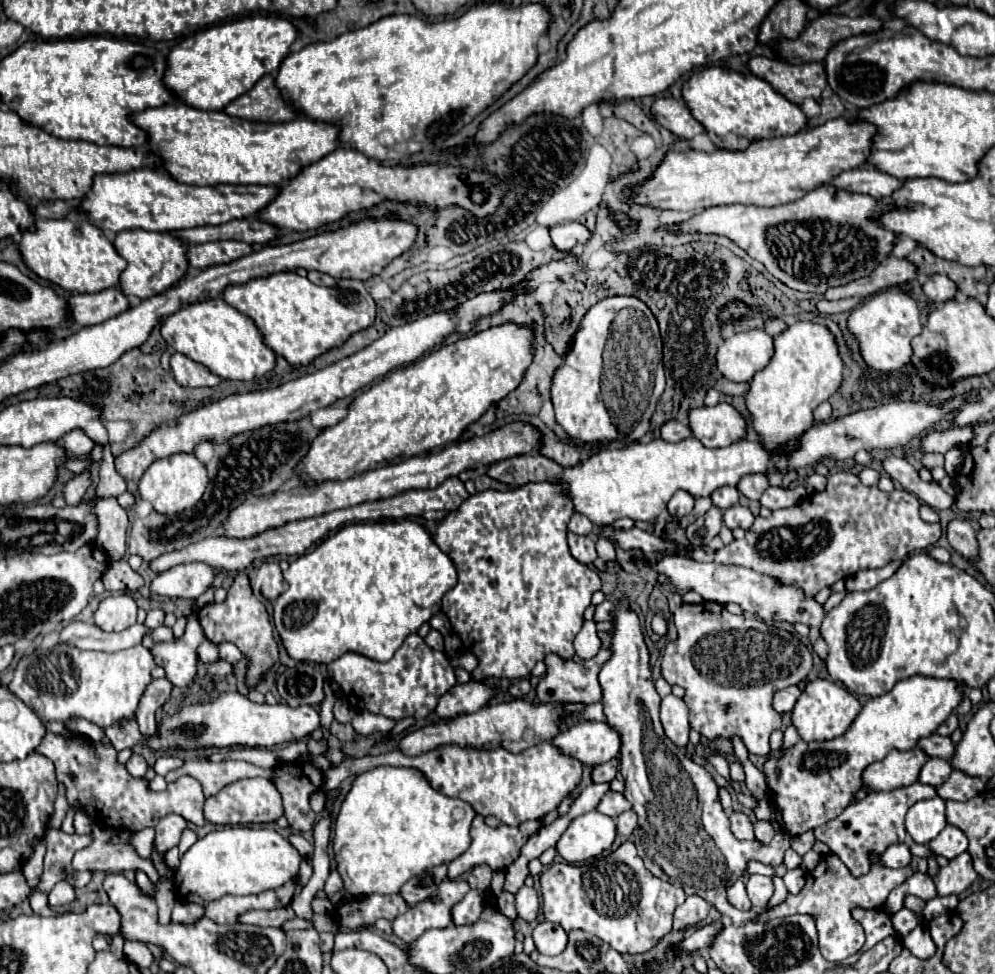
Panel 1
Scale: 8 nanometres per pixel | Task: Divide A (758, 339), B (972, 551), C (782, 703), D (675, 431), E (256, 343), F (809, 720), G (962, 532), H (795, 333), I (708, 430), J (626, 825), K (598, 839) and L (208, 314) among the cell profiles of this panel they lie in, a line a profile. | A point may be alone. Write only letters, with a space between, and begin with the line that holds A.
A
B G
C
D
E L
F
H
I
J
K

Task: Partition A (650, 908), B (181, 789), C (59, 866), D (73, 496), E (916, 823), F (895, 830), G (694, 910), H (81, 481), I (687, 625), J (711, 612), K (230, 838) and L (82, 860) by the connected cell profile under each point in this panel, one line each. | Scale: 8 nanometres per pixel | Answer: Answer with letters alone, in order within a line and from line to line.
A
B
C
D H
E
F
G
I J
K
L

